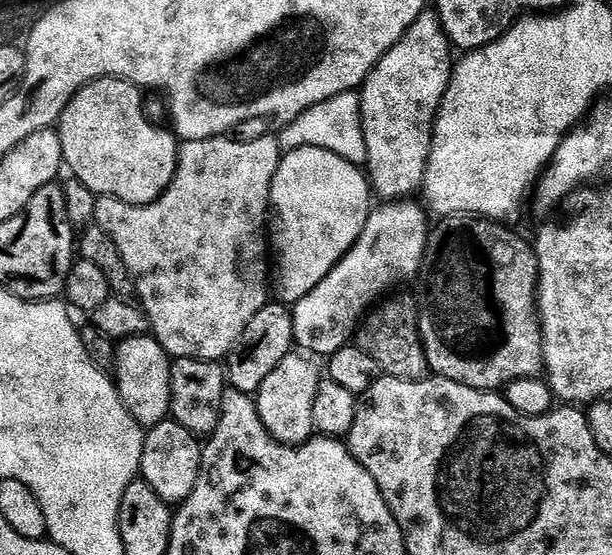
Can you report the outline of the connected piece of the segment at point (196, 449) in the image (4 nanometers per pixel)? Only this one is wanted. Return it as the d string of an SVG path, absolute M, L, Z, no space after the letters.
M172 419L159 422L145 434L140 480L146 481L151 491L155 491L155 495L159 495L159 499L166 501L170 507L180 506L191 491L195 491L195 483L199 483L201 478L202 448L198 434L187 431L187 427L179 422Z

